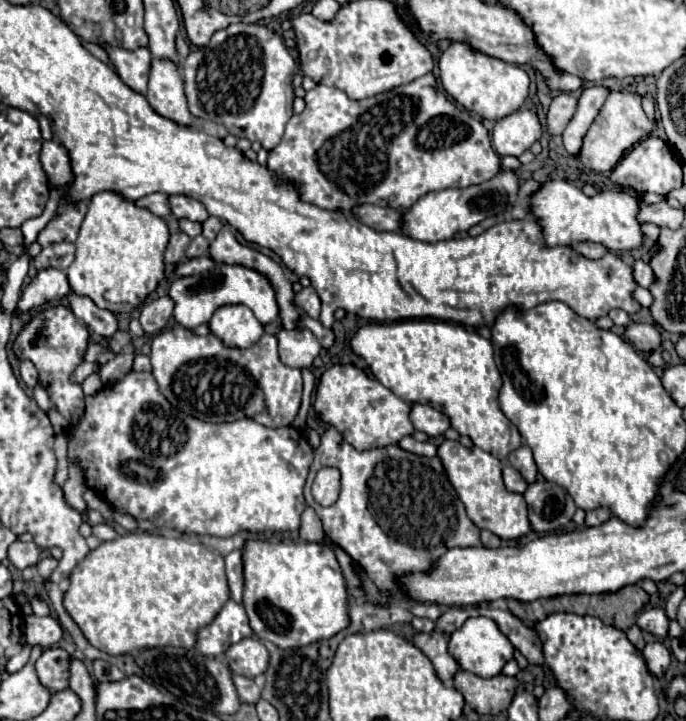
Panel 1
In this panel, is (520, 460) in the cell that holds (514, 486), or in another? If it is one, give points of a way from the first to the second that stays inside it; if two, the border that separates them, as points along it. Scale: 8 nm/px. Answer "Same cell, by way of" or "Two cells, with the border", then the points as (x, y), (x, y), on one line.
Two cells, with the border (505, 463), (509, 463), (515, 470), (518, 470), (529, 484)

